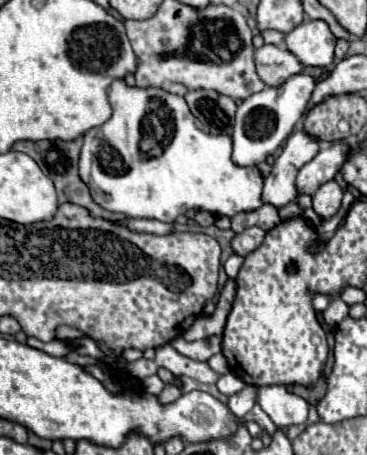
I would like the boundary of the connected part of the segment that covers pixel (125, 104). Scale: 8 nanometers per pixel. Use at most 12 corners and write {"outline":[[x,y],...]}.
{"outline":[[114,80],[80,178],[106,210],[254,212],[258,166],[184,98]]}

